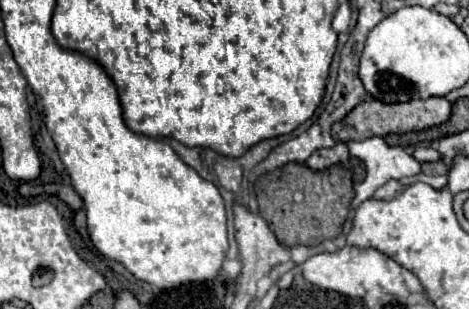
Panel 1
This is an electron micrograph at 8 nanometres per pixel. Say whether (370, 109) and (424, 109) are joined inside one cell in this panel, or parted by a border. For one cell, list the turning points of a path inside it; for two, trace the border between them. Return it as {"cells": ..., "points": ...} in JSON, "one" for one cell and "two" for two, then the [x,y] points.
{"cells":"one","points":[[397,110]]}

